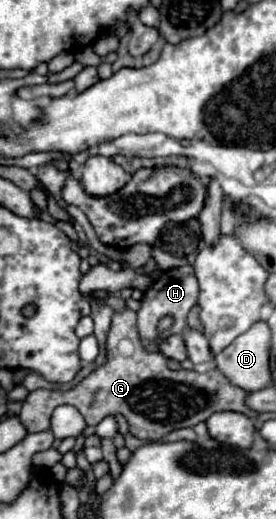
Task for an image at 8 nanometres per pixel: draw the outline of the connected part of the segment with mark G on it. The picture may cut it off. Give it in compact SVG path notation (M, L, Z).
M112 295L108 303L114 307L114 317L106 341L106 363L70 391L32 391L18 415L28 433L50 429L52 411L64 403L74 405L84 415L86 425L98 425L106 415L120 413L126 417L130 433L142 441L160 441L170 431L194 427L200 421L208 421L212 413L220 411L238 411L256 419L258 413L246 405L248 391L230 385L218 369L204 373L168 369L162 353L150 353L142 347L136 331L136 313L126 307L124 299Z

